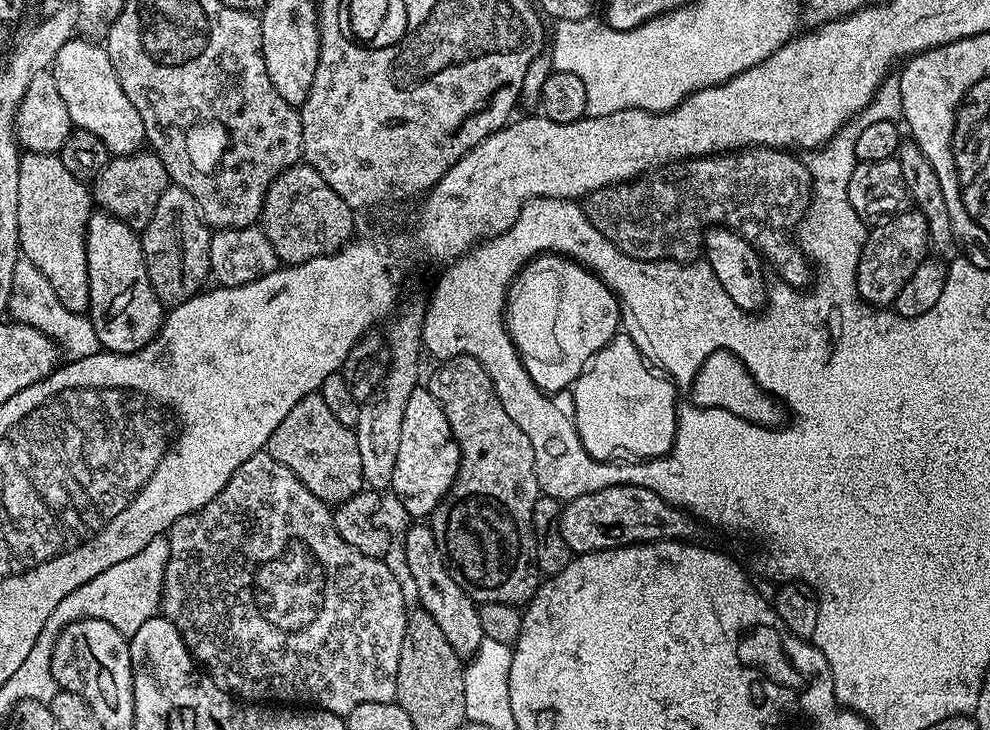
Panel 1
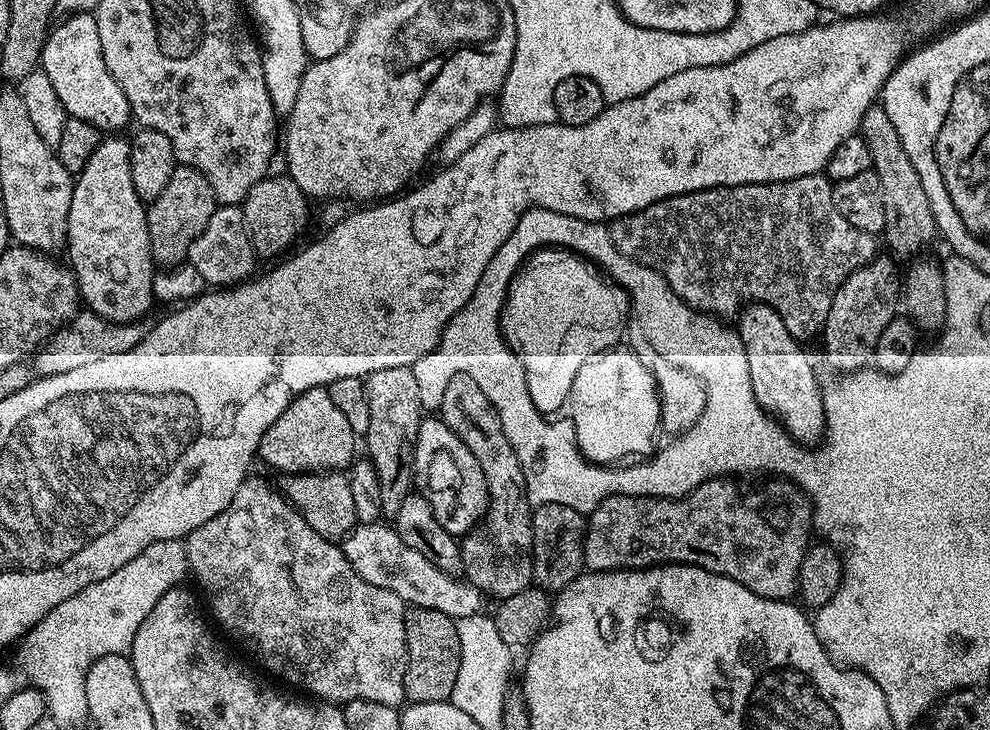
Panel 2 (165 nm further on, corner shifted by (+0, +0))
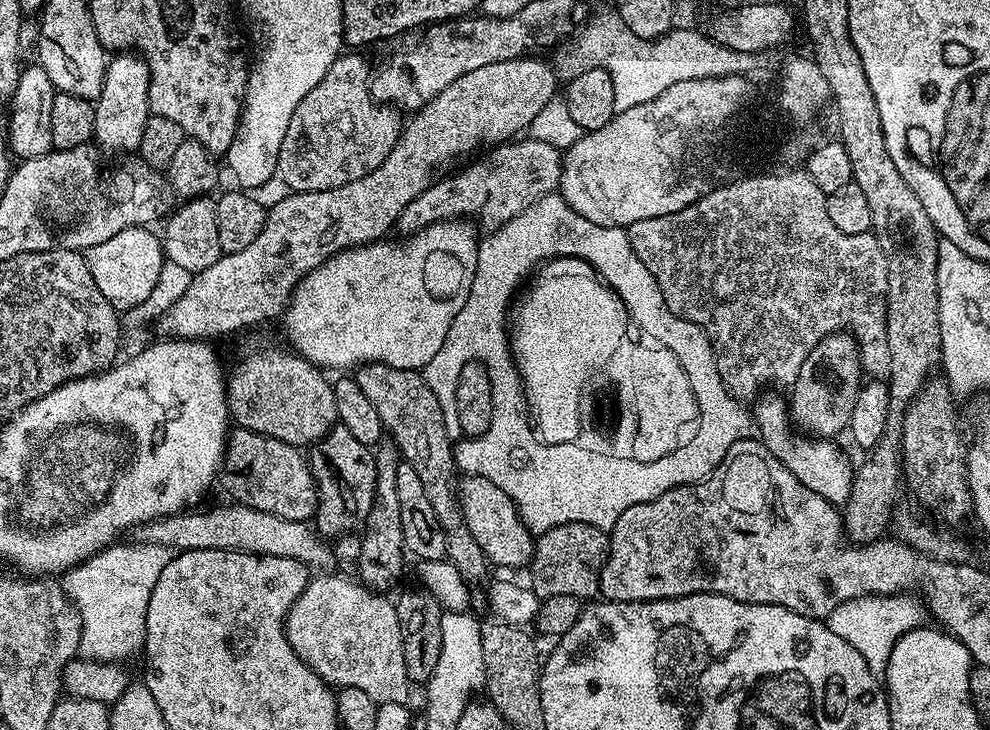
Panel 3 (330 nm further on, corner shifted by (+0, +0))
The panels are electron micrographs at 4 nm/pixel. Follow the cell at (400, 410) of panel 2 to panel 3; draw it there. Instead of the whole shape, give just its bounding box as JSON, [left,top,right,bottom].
[359,451,404,590]

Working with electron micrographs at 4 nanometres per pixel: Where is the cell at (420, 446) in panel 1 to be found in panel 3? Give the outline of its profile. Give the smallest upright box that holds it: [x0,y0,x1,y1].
[458,475,534,568]

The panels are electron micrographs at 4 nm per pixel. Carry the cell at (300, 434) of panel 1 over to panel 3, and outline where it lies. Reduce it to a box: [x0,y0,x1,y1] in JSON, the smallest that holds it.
[226,344,337,446]

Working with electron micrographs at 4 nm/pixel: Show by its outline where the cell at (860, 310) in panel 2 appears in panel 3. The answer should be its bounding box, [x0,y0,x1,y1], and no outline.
[790,330,862,438]

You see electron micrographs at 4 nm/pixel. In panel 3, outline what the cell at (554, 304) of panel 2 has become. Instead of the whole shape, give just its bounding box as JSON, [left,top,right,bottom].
[510,256,699,462]

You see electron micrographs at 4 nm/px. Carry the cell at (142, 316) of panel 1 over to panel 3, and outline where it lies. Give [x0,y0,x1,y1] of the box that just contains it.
[94,51,150,153]

